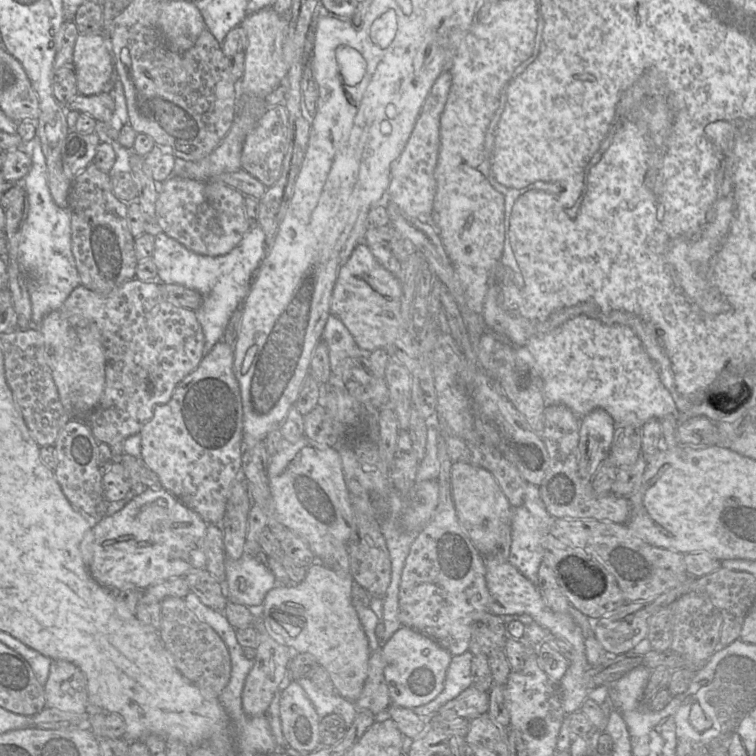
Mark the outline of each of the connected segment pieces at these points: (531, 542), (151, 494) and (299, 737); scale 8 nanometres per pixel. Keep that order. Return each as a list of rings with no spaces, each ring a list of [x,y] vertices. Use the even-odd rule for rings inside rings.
[[[527,483],[523,504],[512,507],[511,517],[511,548],[508,561],[519,570],[519,572],[538,586],[538,570],[543,558],[543,537],[550,533],[554,526],[555,518],[551,516],[541,499],[539,487]]]
[[[144,488],[143,491],[139,491],[139,493],[117,513],[111,516],[104,516],[98,519],[98,521],[92,522],[92,528],[86,532],[80,544],[82,558],[92,578],[95,579],[100,585],[113,592],[118,592],[120,590],[129,588],[144,591],[146,588],[155,583],[183,577],[191,570],[206,569],[204,541],[208,524],[198,513],[188,508],[185,504],[183,504],[180,500],[178,500],[174,495],[165,489]]]
[[[291,681],[280,694],[282,735],[288,746],[310,753],[319,745],[319,718],[303,688]]]

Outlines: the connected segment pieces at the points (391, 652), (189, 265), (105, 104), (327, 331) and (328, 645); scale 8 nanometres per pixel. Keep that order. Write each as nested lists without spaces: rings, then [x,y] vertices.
[[[401,626],[381,644],[380,650],[385,661],[383,673],[390,704],[412,709],[427,704],[442,691],[452,655],[428,636]]]
[[[257,224],[251,226],[233,250],[216,257],[194,253],[164,232],[155,235],[152,260],[157,267],[157,281],[182,285],[197,291],[202,297],[201,306],[195,315],[205,338],[204,355],[223,339],[229,320],[248,296],[253,278],[265,255],[266,235]]]
[[[103,92],[91,96],[78,94],[68,106],[64,107],[89,114],[98,122],[98,129],[106,127],[115,119],[115,103],[110,93]]]
[[[330,315],[325,324],[321,340],[329,349],[330,368],[334,379],[341,377],[343,361],[350,357],[369,356],[355,342],[353,336],[336,316]]]
[[[316,561],[306,568],[306,576],[302,582],[276,585],[267,592],[261,608],[256,610],[256,614],[261,617],[275,640],[283,642],[294,652],[312,654],[327,671],[335,692],[350,701],[355,701],[362,691],[371,654],[367,636],[352,603],[353,581],[351,574],[339,576],[321,562]]]

